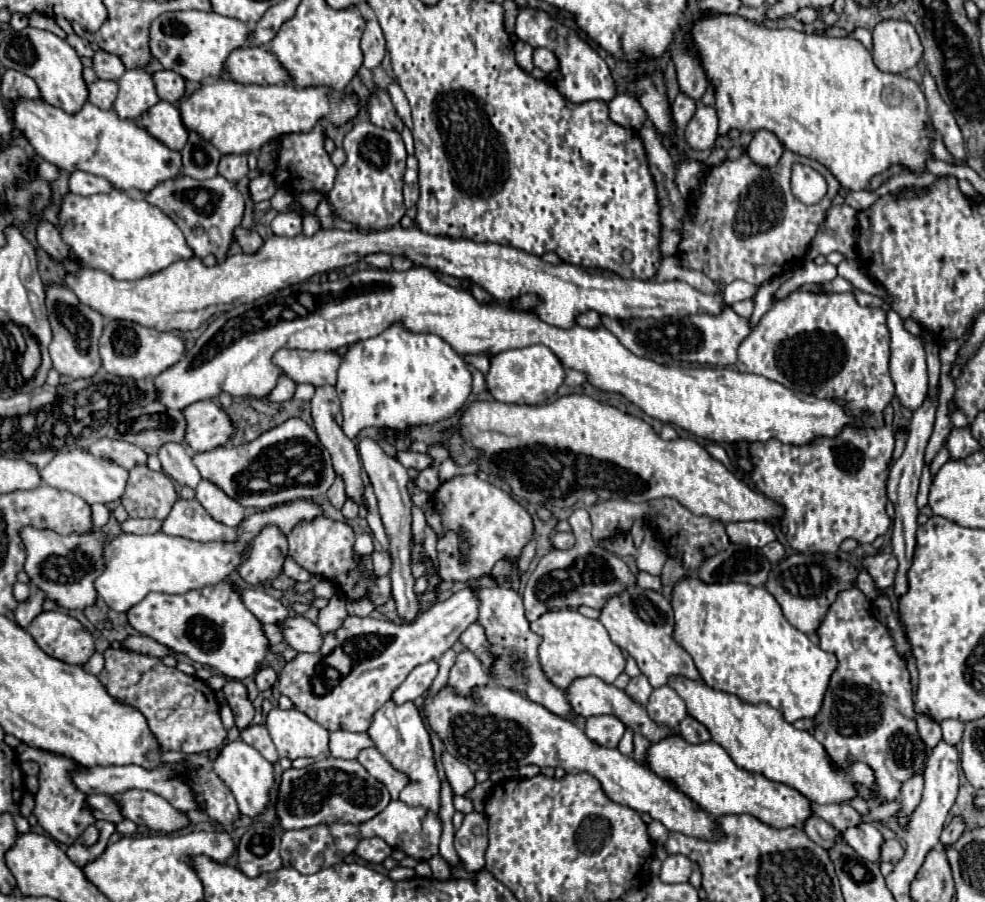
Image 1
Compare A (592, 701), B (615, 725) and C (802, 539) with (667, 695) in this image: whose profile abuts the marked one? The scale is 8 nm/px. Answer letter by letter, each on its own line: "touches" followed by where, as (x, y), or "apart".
A: touches (657, 722)
B: apart
C: apart

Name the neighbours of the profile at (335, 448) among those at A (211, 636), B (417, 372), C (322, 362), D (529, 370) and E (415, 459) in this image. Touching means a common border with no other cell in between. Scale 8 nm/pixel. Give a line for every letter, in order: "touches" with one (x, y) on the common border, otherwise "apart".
A: apart
B: touches (338, 397)
C: touches (326, 384)
D: apart
E: apart

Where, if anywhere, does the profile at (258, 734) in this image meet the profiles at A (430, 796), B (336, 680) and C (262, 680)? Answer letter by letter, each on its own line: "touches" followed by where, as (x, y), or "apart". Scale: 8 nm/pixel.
A: apart
B: apart
C: apart

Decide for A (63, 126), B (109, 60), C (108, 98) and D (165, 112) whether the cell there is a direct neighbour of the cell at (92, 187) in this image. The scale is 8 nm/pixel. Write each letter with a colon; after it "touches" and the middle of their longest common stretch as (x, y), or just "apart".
A: touches (95, 174)
B: apart
C: apart
D: apart

